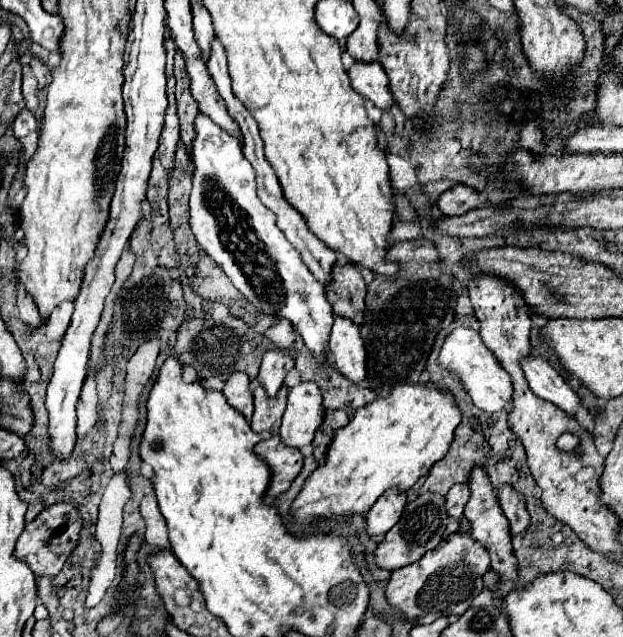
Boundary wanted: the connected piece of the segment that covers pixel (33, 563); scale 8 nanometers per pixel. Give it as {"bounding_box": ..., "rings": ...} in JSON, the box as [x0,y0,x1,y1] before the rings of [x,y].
{"bounding_box":[16,501,82,575],"rings":[[[58,501],[50,507],[46,507],[32,523],[28,523],[22,531],[22,535],[16,541],[16,557],[26,561],[28,567],[34,571],[34,575],[58,575],[78,545],[78,535],[82,529],[82,517],[78,513],[78,507],[72,501]]]}

